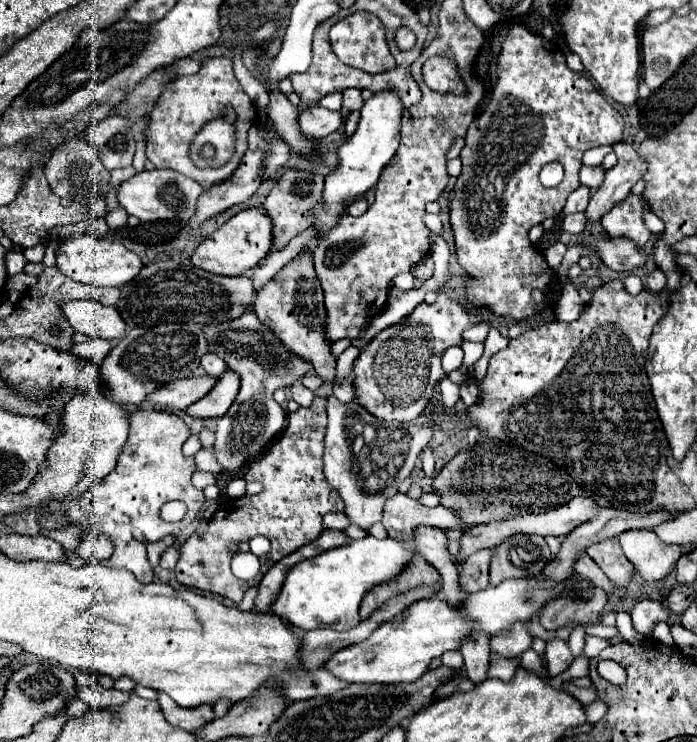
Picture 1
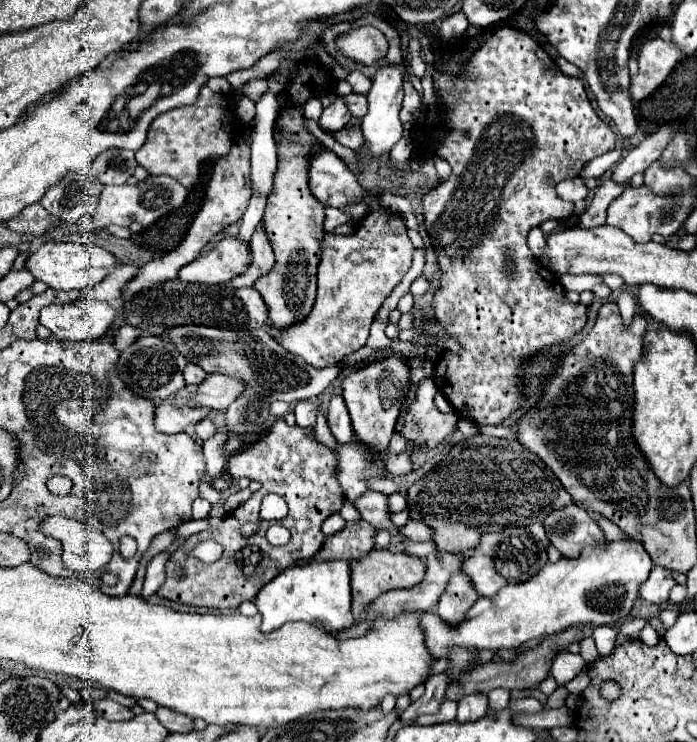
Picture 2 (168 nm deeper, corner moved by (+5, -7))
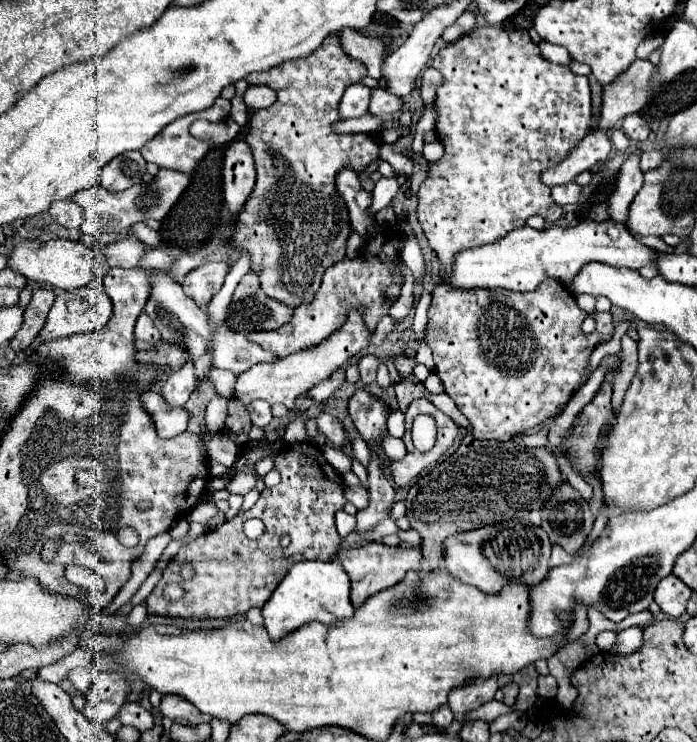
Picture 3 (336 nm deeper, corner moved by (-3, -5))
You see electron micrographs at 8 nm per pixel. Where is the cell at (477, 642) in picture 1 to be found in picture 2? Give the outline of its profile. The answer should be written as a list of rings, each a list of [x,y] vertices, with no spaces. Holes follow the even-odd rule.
[[[472,693],[464,695],[458,701],[458,721],[476,721],[488,709],[488,695],[486,693]]]

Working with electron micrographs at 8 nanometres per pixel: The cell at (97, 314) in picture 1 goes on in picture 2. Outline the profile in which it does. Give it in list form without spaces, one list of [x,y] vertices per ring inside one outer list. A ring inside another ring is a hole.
[[[82,299],[44,307],[40,311],[40,323],[60,341],[92,341],[108,333],[116,315],[116,309],[104,301]]]

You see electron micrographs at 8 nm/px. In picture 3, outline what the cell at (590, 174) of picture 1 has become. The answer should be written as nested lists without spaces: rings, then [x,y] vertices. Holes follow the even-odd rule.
[[[572,181],[572,183],[566,183],[566,185],[552,187],[552,201],[554,201],[556,205],[576,203],[578,197],[580,197],[580,185],[576,185],[574,181]]]

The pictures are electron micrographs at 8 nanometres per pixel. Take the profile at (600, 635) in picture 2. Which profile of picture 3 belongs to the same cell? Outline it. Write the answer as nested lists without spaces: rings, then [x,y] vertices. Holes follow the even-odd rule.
[[[628,627],[628,629],[618,633],[618,641],[612,647],[612,653],[616,653],[616,655],[630,655],[630,653],[642,649],[642,645],[644,645],[642,629],[640,627]]]

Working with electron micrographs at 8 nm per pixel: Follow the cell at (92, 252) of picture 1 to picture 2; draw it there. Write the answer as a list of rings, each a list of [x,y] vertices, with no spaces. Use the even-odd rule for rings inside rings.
[[[46,241],[38,251],[34,251],[28,261],[26,269],[38,279],[44,281],[52,289],[62,289],[62,291],[72,291],[72,289],[86,289],[96,283],[100,283],[106,275],[110,275],[120,261],[106,249],[98,245],[74,245],[74,243],[56,243],[56,241]]]

